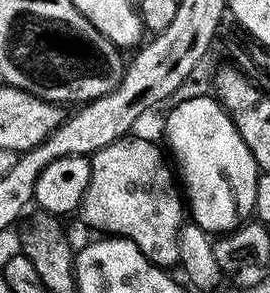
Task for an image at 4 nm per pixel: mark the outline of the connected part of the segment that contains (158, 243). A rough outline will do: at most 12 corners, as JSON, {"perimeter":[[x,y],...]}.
{"perimeter":[[130,134],[92,153],[79,217],[181,263],[187,204],[166,153]]}

